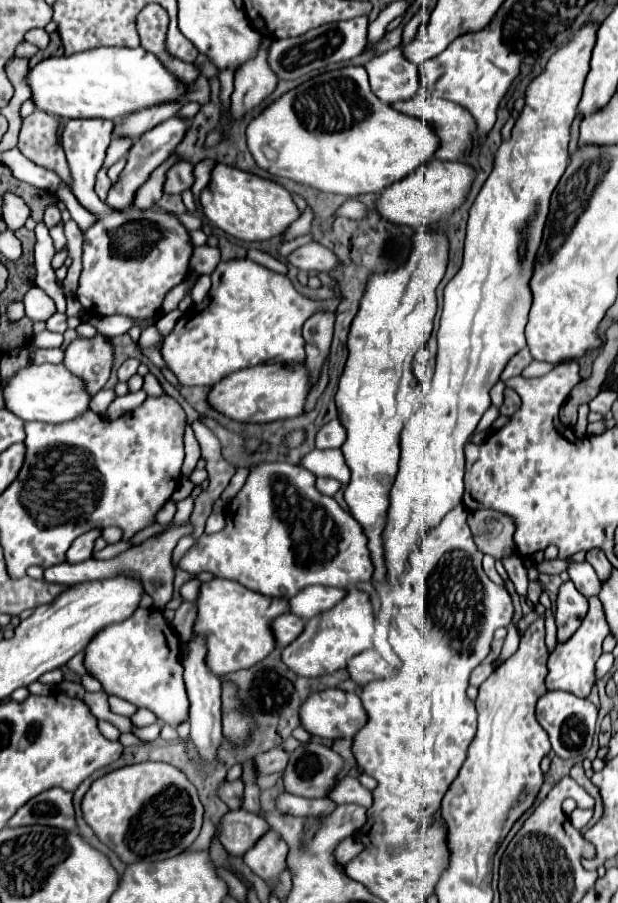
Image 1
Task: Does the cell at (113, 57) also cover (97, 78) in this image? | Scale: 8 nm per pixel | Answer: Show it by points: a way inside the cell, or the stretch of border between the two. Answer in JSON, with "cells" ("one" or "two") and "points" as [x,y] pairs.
{"cells":"one","points":[[102,67]]}

